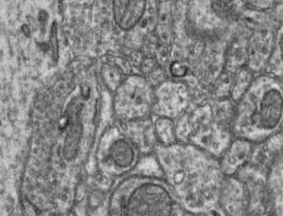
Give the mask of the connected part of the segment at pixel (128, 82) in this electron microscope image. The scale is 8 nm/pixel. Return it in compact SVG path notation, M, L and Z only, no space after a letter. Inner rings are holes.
M134 71L124 76L121 84L113 93L113 109L116 122L126 122L152 116L154 87L146 75Z

